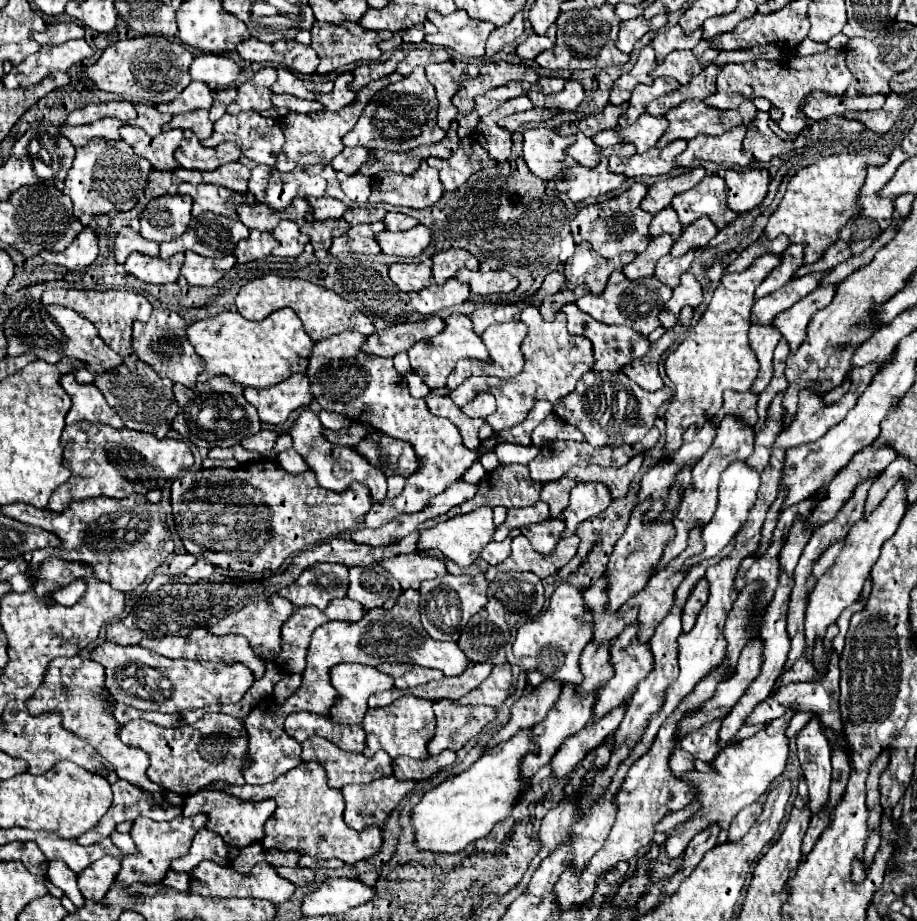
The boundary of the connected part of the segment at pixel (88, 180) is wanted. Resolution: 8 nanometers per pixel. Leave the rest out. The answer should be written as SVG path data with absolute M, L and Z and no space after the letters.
M94 138L84 148L78 148L74 164L64 180L64 194L72 198L74 216L82 214L108 214L114 210L130 210L138 192L148 184L148 174L152 164L134 154L134 150L124 140L104 140Z

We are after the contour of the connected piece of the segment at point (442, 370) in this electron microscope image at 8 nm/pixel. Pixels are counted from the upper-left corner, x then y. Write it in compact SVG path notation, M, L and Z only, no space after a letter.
M454 314L454 316L450 316L450 318L446 320L444 332L440 332L440 334L434 336L434 338L416 342L416 344L408 350L408 356L410 356L412 370L414 370L432 390L446 386L446 378L448 378L448 374L454 370L454 366L456 366L456 362L458 362L460 358L468 358L468 356L470 356L470 358L478 358L478 360L482 360L482 362L492 364L484 342L482 342L480 336L472 330L472 322L470 322L470 318L464 316L464 314Z

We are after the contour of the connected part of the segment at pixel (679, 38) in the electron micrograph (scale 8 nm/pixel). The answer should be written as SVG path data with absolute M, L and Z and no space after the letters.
M678 24L666 32L656 34L652 40L652 48L656 50L656 62L660 64L660 60L664 60L664 56L668 56L674 50L692 50L698 44L696 38L696 34L686 36Z

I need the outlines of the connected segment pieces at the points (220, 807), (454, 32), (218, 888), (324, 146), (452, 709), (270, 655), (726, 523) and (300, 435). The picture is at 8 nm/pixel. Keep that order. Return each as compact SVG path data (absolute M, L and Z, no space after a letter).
M200 790L186 798L186 806L184 806L182 814L184 816L196 816L200 812L206 814L208 816L206 828L210 832L216 832L218 836L222 836L222 840L226 844L232 844L234 848L244 848L244 846L260 842L264 838L264 824L272 816L274 808L276 808L276 802L272 802L272 800L262 800L262 802L250 804L250 802L240 802L234 796L228 796L224 792Z
M456 10L448 16L430 12L428 20L438 28L436 34L428 34L426 42L452 48L464 58L482 58L488 36L496 26L480 20L468 18L462 10Z
M204 860L198 868L194 868L190 878L190 892L198 892L200 896L220 896L220 898L264 898L274 904L286 902L294 894L296 886L288 884L288 880L280 878L270 864L256 864L250 874L240 874L234 868L218 866L216 862Z
M368 98L362 102L350 104L350 106L342 108L340 112L328 112L328 110L310 112L310 114L288 112L280 122L280 128L284 132L286 142L282 146L278 160L276 160L276 168L282 172L288 172L288 170L296 168L298 164L330 164L332 158L342 152L342 148L344 148L342 138L346 132L350 132L354 128L366 102L368 102Z
M438 700L434 704L438 718L436 734L428 744L430 756L442 750L458 752L470 738L478 736L486 724L496 720L496 710L488 706L460 706L452 700Z
M272 594L270 598L266 598L264 602L256 602L256 604L248 604L242 610L226 616L224 620L220 620L218 624L210 626L208 630L216 636L226 636L226 634L238 634L238 636L246 636L250 640L250 646L264 658L264 660L274 660L280 654L280 628L282 624L292 616L294 606L286 600L280 598L278 594Z
M736 460L732 462L726 472L720 478L720 488L718 488L718 508L716 508L716 516L712 516L712 520L702 528L702 538L704 538L704 552L700 556L694 556L686 562L686 568L690 568L692 564L698 564L702 560L714 558L730 540L732 536L742 528L744 520L748 518L748 512L752 508L752 504L756 502L756 492L760 486L760 476L754 468L748 468L748 464L744 460Z
M304 410L300 414L300 418L294 422L294 426L290 428L290 436L294 440L294 450L304 458L304 462L316 474L318 484L326 490L344 492L350 484L360 482L360 484L366 484L366 488L370 490L372 502L382 502L384 496L386 496L386 476L384 476L384 472L380 472L378 468L372 468L354 448L328 442L324 438L322 430L324 428L322 428L318 416L312 410Z

